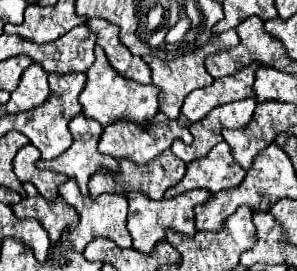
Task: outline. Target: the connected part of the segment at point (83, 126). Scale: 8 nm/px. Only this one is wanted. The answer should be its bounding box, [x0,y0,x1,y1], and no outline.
[37,114,119,194]

